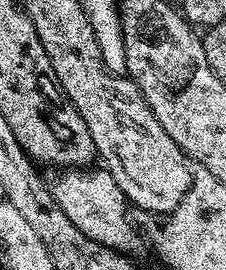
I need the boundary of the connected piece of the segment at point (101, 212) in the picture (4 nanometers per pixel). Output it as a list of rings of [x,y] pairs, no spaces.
[[[97,166],[92,170],[69,170],[59,180],[59,188],[54,189],[57,206],[85,234],[85,238],[93,238],[93,242],[101,242],[101,246],[109,246],[115,252],[136,254],[143,248],[143,240],[135,229],[133,221],[127,217],[129,201],[127,195],[117,186],[113,174],[106,168]]]

